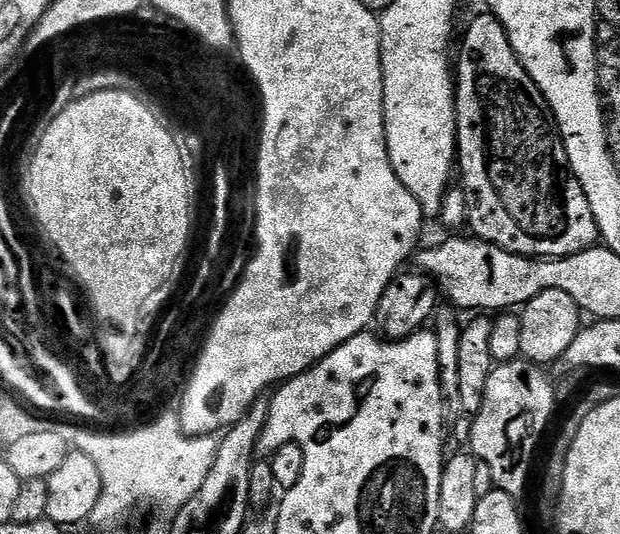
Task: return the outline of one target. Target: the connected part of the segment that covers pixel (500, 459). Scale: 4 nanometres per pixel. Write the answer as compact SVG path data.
M511 359L508 363L492 366L489 381L485 385L485 397L479 412L471 419L471 434L469 436L470 454L479 463L489 465L489 477L494 490L504 491L517 501L527 491L527 478L531 475L531 462L535 459L535 450L539 447L539 438L555 411L555 391L551 388L551 379L544 368L530 359Z

